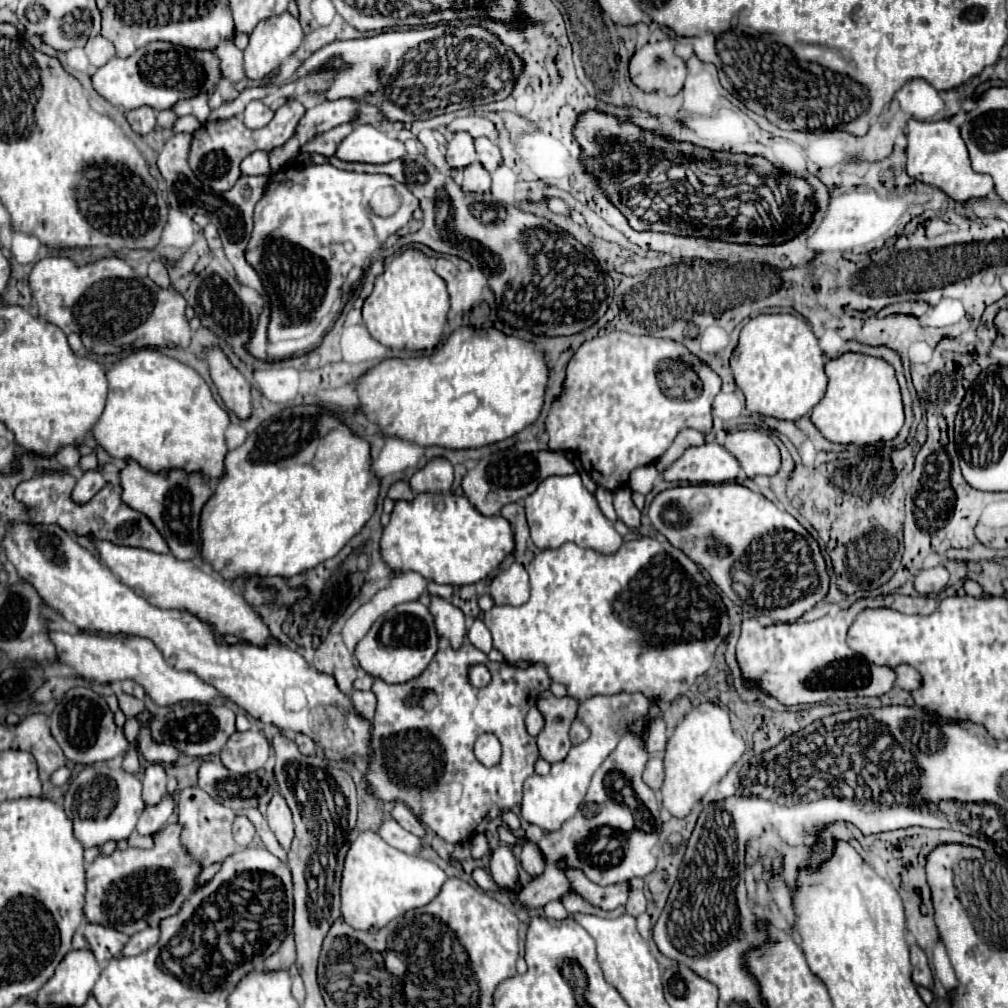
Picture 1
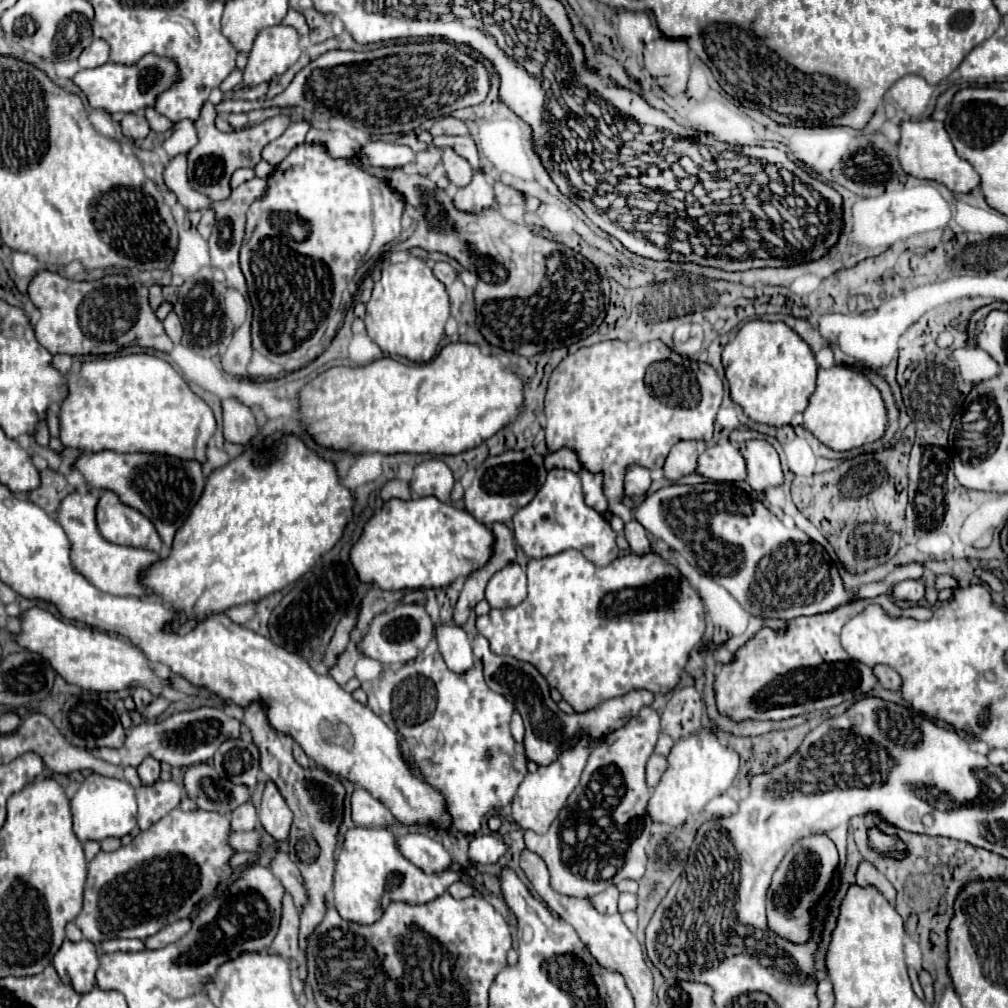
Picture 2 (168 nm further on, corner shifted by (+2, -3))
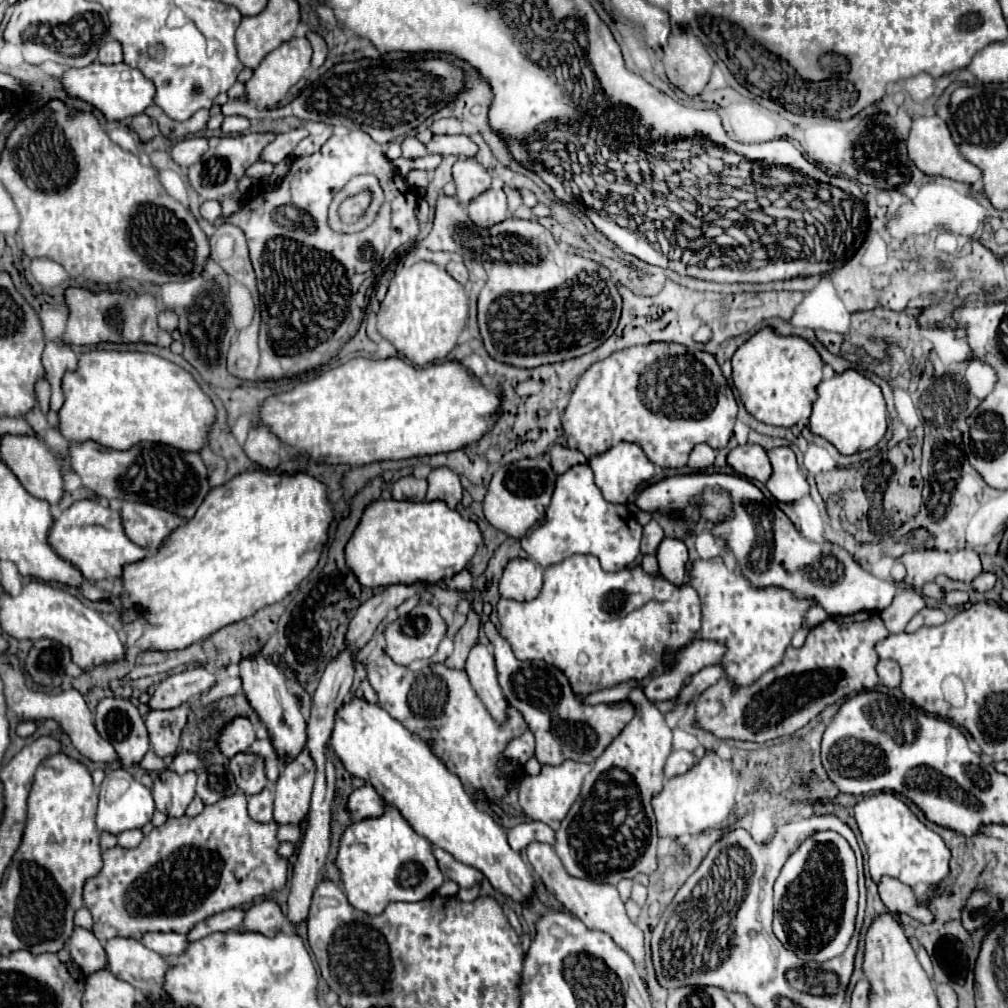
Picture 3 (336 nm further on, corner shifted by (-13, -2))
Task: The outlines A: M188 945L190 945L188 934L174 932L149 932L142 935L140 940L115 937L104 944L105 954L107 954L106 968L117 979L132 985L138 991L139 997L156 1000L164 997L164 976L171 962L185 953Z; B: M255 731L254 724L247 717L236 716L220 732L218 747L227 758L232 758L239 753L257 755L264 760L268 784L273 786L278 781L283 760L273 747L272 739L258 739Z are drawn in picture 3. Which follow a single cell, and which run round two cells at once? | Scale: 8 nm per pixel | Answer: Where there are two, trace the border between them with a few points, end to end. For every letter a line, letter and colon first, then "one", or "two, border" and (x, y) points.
A: two, border (139, 942), (155, 951), (171, 961)
B: one

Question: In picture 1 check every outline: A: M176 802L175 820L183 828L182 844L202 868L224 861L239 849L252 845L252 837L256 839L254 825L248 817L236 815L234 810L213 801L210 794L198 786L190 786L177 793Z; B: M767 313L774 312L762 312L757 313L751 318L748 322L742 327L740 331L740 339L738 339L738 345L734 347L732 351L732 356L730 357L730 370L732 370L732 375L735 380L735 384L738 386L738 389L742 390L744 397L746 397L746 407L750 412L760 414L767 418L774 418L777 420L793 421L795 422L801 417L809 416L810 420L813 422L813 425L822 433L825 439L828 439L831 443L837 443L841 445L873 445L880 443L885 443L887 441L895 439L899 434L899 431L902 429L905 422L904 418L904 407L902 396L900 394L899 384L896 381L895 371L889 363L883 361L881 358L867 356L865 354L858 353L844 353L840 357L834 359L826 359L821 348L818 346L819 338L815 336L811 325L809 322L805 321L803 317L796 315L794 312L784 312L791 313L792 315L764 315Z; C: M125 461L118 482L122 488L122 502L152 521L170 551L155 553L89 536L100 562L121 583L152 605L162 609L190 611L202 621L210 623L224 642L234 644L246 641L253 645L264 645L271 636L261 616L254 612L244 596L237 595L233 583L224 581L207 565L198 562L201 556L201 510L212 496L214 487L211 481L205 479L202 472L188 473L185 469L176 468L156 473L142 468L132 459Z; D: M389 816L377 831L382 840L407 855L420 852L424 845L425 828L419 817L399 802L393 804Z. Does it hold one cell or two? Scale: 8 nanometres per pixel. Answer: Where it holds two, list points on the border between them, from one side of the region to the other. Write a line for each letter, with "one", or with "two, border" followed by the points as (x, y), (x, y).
A: two, border (236, 815), (233, 819), (231, 830), (232, 838), (240, 848)
B: two, border (826, 359), (824, 362), (824, 372), (827, 377), (825, 393), (811, 409), (809, 416)
C: two, border (169, 552), (179, 559), (197, 561)
D: two, border (390, 818), (393, 818), (406, 830), (422, 838)

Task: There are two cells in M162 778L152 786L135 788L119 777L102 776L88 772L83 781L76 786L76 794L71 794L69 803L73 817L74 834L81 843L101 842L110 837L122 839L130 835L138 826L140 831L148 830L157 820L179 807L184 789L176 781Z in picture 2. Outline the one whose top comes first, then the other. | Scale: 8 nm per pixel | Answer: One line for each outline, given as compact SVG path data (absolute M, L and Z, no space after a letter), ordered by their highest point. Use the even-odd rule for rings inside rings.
M88 772L83 781L76 786L76 794L71 794L69 803L73 817L74 834L81 843L101 842L110 837L122 839L137 827L137 791L119 777L102 776Z
M162 778L152 786L137 789L137 826L140 831L148 830L157 820L179 807L184 789L176 781Z

